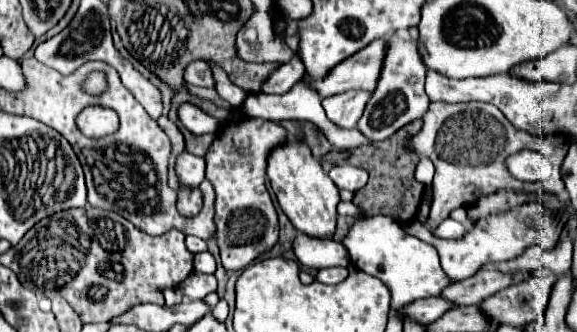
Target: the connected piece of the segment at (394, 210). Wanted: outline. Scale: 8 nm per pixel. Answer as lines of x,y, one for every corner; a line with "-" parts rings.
373,143
363,145
361,149
353,149
349,163
369,171
369,185
355,193
353,203
361,207
365,215
389,215
395,221
411,221
413,217
417,217
425,189
415,179
417,161
419,159
415,151
385,151
385,143

